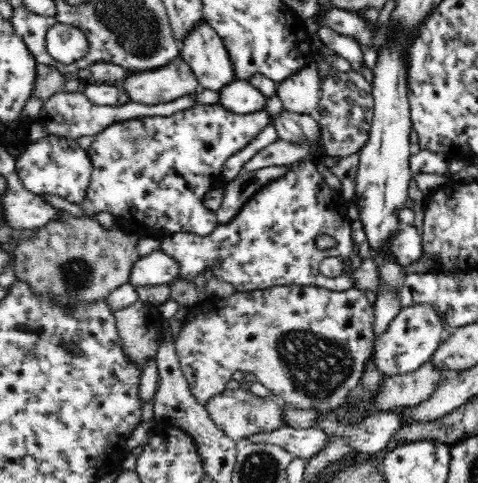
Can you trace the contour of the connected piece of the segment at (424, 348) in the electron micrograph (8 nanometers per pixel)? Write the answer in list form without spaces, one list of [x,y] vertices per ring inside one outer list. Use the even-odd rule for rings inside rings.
[[[416,304],[401,310],[400,315],[388,326],[388,330],[373,340],[376,341],[373,344],[376,350],[373,350],[371,356],[377,370],[389,377],[418,371],[424,362],[431,360],[434,351],[450,332],[446,320],[447,316],[439,313],[437,306],[431,304]]]

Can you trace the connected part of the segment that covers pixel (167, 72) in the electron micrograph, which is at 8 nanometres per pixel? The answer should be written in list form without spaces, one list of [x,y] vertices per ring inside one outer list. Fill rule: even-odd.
[[[181,56],[176,57],[170,64],[158,69],[134,72],[131,76],[126,77],[124,81],[118,83],[118,85],[120,86],[120,91],[128,93],[129,101],[146,105],[172,102],[182,98],[182,96],[195,94],[200,89],[198,77],[196,77],[190,65]]]

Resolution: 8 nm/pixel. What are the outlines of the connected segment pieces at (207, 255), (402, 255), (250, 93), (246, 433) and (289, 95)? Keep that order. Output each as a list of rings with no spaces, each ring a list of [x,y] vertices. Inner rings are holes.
[[[312,158],[293,163],[286,176],[262,186],[232,222],[219,224],[208,236],[176,232],[161,237],[160,251],[172,257],[177,267],[176,275],[168,282],[169,287],[179,278],[194,282],[209,267],[214,269],[214,276],[224,279],[240,292],[296,285],[338,292],[354,287],[350,256],[356,254],[356,245],[351,234],[353,220],[348,217],[345,207],[346,193],[332,189],[316,164]],[[319,235],[334,238],[336,246],[320,250],[315,240]],[[332,257],[342,259],[348,269],[338,278],[320,273],[320,264]]]
[[[404,225],[396,237],[387,242],[389,254],[401,265],[410,265],[423,256],[422,238],[414,225]]]
[[[234,80],[219,91],[219,105],[234,114],[246,115],[266,108],[267,98],[248,81]]]
[[[241,388],[224,389],[224,392],[213,396],[204,405],[214,424],[224,431],[226,436],[234,440],[248,438],[259,432],[270,432],[282,428],[282,424],[284,424],[284,409],[282,409],[282,404],[278,399],[258,397]]]
[[[314,60],[299,68],[286,80],[279,83],[277,95],[286,111],[302,114],[316,113],[319,105],[322,77]]]

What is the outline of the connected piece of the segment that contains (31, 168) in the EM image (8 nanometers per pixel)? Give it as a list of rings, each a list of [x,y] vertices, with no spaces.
[[[51,135],[45,142],[22,141],[24,150],[15,162],[15,170],[28,191],[40,195],[42,193],[57,194],[66,200],[81,204],[86,196],[86,189],[91,179],[93,164],[86,149],[70,138]]]

